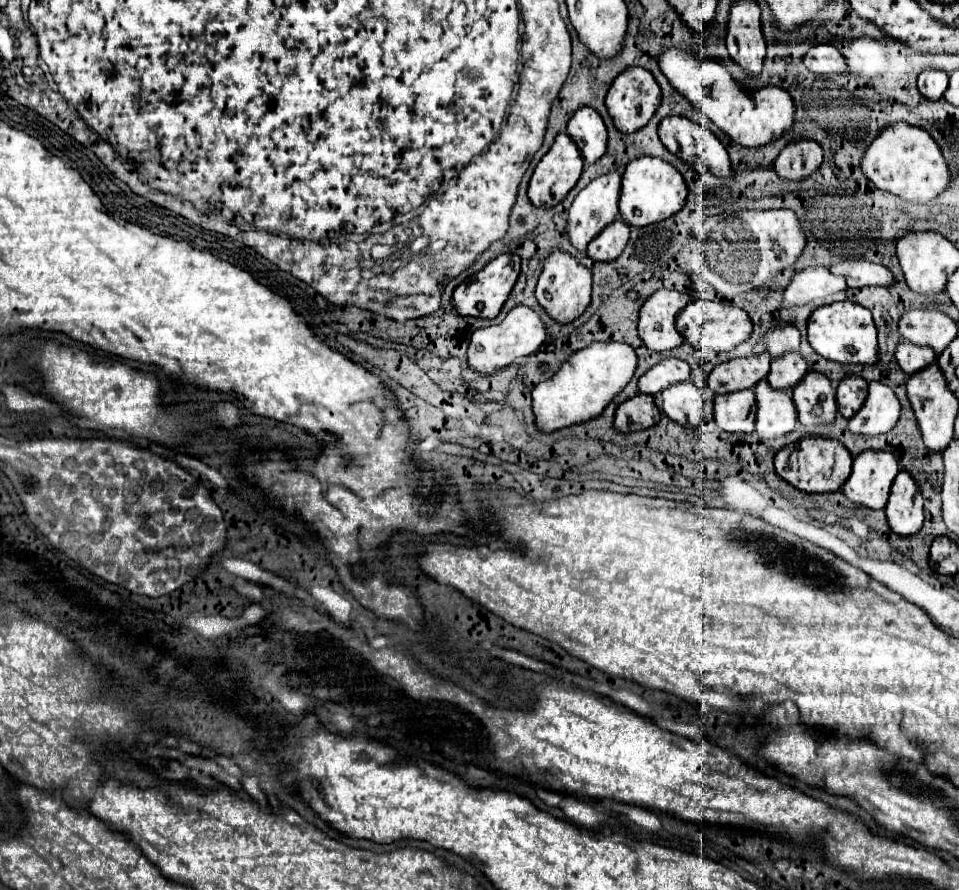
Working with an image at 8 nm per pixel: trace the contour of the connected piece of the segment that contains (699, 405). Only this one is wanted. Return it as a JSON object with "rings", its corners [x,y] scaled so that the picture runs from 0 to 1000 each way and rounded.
{"rings":[[[721,426],[691,437],[691,462],[710,478],[729,480],[733,469],[733,448]]]}

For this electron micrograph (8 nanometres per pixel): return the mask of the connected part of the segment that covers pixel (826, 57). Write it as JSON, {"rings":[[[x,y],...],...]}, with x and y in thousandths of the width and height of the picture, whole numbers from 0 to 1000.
{"rings":[[[850,48],[844,53],[839,62],[839,75],[848,82],[864,84],[864,82],[879,82],[883,80],[883,71],[879,62],[864,48]]]}

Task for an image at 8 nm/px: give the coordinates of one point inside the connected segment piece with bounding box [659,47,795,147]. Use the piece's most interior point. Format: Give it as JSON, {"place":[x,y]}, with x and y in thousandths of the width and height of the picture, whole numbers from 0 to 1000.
{"place":[784,133]}

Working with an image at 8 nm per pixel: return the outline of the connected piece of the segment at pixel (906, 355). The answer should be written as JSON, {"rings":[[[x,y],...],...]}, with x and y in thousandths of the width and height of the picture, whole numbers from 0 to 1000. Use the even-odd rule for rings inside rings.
{"rings":[[[940,383],[933,392],[933,403],[946,421],[952,421],[952,419],[965,415],[969,408],[973,408],[975,397],[967,390],[958,390],[958,388],[952,388],[948,383]]]}

